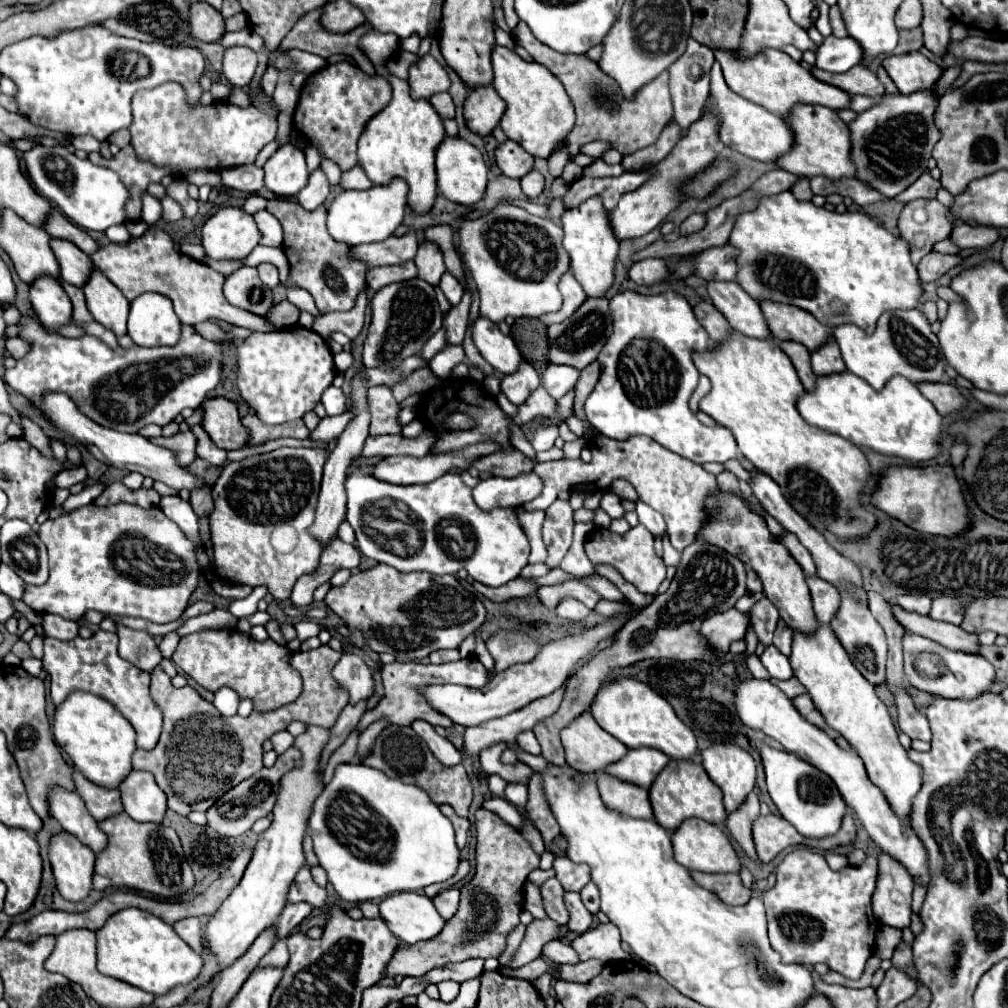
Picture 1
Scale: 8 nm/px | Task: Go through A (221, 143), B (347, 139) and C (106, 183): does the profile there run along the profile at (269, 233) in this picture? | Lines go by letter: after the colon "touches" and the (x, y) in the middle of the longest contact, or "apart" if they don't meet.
A: apart
B: apart
C: apart

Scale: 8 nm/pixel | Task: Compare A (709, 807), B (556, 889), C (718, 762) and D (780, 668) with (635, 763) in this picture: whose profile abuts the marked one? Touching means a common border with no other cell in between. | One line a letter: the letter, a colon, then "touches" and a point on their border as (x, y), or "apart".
A: touches (659, 773)
B: apart
C: apart
D: apart

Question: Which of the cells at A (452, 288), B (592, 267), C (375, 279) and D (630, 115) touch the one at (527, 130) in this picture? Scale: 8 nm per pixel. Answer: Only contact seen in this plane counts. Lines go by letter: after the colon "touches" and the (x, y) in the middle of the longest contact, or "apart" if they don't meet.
A: apart
B: apart
C: apart
D: touches (565, 92)

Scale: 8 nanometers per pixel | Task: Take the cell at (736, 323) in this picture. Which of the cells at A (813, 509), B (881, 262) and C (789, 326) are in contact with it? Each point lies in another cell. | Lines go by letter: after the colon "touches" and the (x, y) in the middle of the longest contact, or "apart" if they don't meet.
A: touches (748, 336)
B: touches (746, 291)
C: touches (764, 319)

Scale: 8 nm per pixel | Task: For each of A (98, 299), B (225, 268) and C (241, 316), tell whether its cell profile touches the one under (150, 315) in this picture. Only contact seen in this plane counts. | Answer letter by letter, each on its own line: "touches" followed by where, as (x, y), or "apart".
A: touches (127, 317)
B: apart
C: touches (167, 298)

